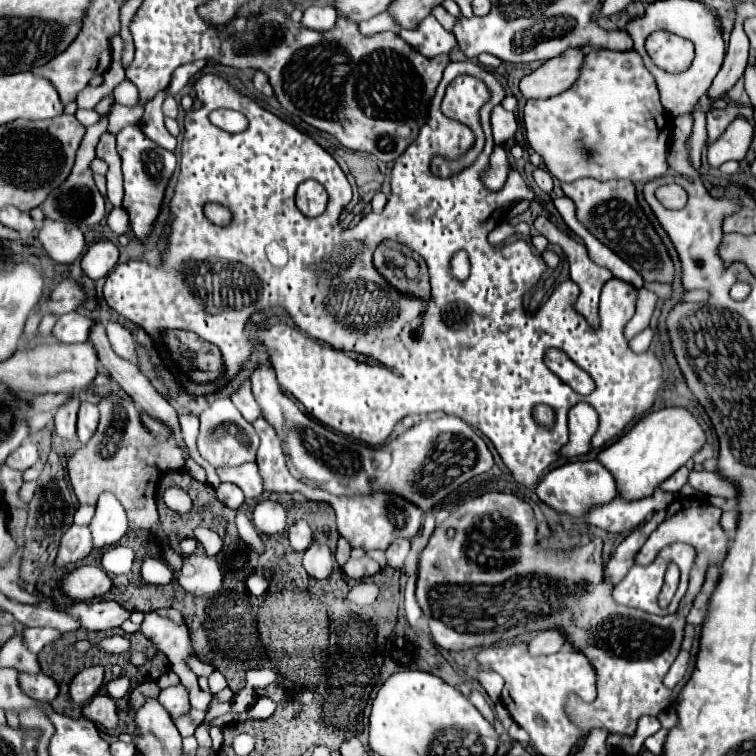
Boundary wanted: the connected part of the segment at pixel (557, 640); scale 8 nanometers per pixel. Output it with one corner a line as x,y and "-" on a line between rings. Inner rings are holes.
548,631
548,633
538,633
536,637
532,637
528,641
528,653
530,655
544,655
544,653
556,653
558,649
562,649
566,639
564,635
556,633
556,631

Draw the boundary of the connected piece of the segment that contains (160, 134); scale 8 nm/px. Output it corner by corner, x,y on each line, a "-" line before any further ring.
160,91
146,107
144,107
144,117
140,121
140,127
144,129
144,135
148,135
154,143
160,147
174,151
176,149
176,137
168,133
164,127
164,115
162,115
162,103
168,97
168,91

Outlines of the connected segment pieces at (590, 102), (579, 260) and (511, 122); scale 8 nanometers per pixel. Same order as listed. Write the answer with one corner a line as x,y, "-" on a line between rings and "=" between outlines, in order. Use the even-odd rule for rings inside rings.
596,49
584,55
580,77
564,93
550,99
530,99
524,105
524,129
530,147
544,159
548,171
558,179
572,183
582,177
598,181
628,179
648,183
668,173
666,151
672,133
672,121
658,101
654,77
644,67
636,51
=
539,216
534,222
534,228
550,243
560,245
566,251
570,263
570,279
580,287
580,297
576,301
576,311
586,317
586,321
596,329
600,325
598,317
598,297
602,285
612,277
608,269
596,265
582,243
576,243
562,231
558,231
545,216
=
496,105
492,109
492,131
494,131
494,141
498,145
506,143
516,133
514,113
508,113
502,105

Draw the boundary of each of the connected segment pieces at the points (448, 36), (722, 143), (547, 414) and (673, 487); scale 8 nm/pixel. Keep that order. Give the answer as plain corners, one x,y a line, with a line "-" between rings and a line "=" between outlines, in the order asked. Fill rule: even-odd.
432,15
422,19
414,31
402,29
398,35
404,41
408,41
408,45
412,45
424,57
436,57
442,53
452,53
458,47
454,35
450,31
446,31
=
736,117
728,129
720,135
720,139
708,147
708,163
710,167
720,167
724,161
742,161
750,149
754,137
754,127
744,119
=
536,405
536,409
532,411
532,417
536,417
538,425
544,425
546,429
550,429
552,421
556,421
556,413
552,413
552,407
548,405
=
680,467
672,477
668,477
662,485
660,485
660,489
662,491
668,491
668,493
678,493
680,489
682,489
682,485
688,481
688,467

